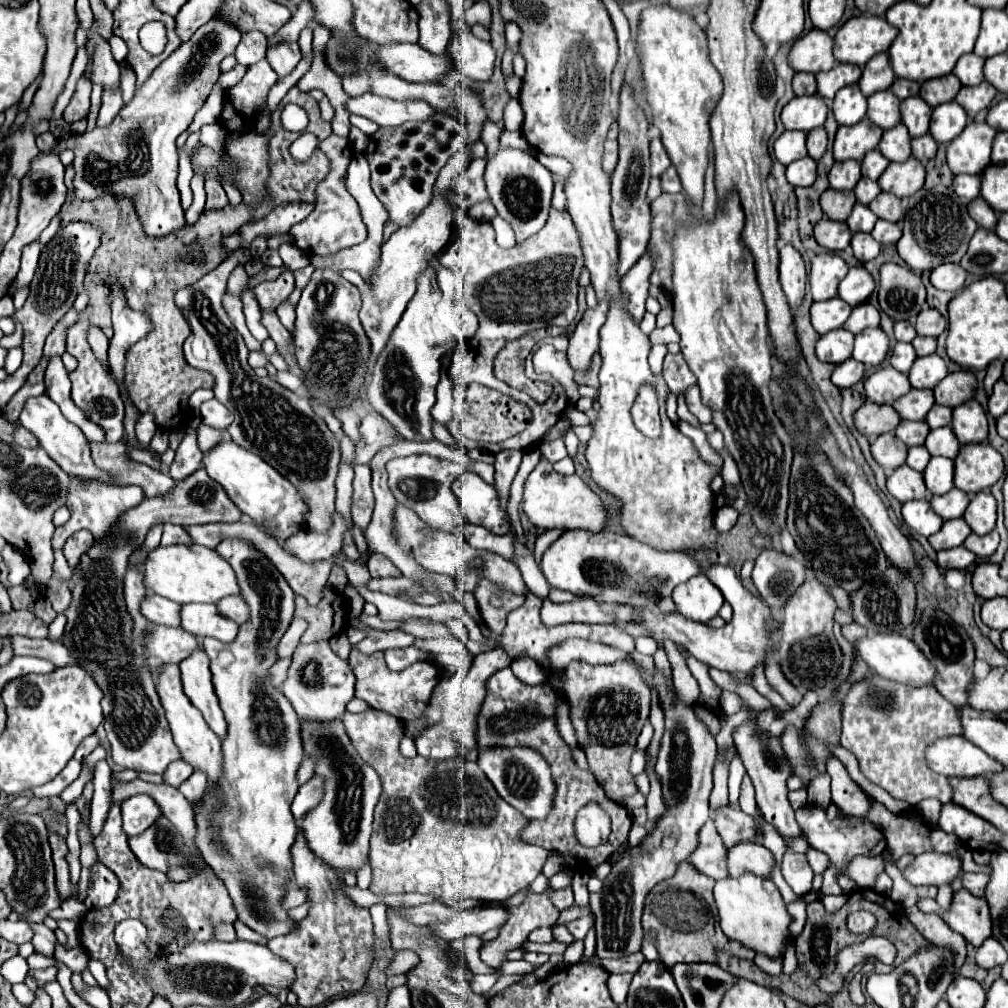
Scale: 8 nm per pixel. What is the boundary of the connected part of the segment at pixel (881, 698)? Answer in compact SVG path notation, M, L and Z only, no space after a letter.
M877 674L853 684L843 694L843 732L841 746L853 752L861 772L893 798L915 806L925 798L951 802L949 778L933 772L925 762L929 742L945 736L963 736L957 708L947 702L933 686L907 688Z

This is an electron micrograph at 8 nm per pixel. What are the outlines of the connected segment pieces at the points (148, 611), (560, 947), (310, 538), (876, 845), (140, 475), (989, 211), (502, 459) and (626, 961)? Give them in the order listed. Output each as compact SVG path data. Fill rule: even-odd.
M149 594L141 604L143 616L153 624L163 626L179 626L181 624L181 606L169 598L161 598L157 594Z
M527 942L525 944L525 948L529 950L529 952L545 952L545 954L563 954L565 952L565 948L567 948L567 944L563 944L563 942L549 942L549 944L533 944L533 942Z
M335 514L333 518L335 524L327 534L307 534L307 530L301 530L283 542L283 550L303 562L319 562L331 558L341 548L345 530L345 520L339 514Z
M799 808L797 810L797 822L801 826L803 836L807 838L807 842L815 848L821 850L829 856L829 868L823 872L823 886L821 886L821 894L841 894L843 890L837 884L837 878L847 870L849 862L855 856L877 856L881 852L885 852L887 842L885 836L869 822L863 820L845 820L841 816L837 816L833 822L827 820L825 810L821 808Z
M125 440L115 444L91 442L91 454L97 468L109 470L109 474L117 474L117 486L137 484L145 490L145 496L163 496L175 484L171 476L129 458Z
M981 196L973 198L973 200L967 204L967 208L969 208L969 216L971 216L981 228L985 228L985 230L995 230L995 226L997 226L997 212L995 212Z
M501 450L495 454L495 490L501 506L507 506L509 502L509 486L513 482L513 476L517 474L521 456L521 450Z
M637 952L637 954L623 956L619 960L599 960L597 956L593 956L589 960L591 962L601 962L607 968L607 972L629 972L629 974L635 974L639 970L639 966L645 962L645 956L641 952Z

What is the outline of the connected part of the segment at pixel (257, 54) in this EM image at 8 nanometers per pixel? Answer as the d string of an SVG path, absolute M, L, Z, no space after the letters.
M251 30L251 32L243 34L243 38L235 50L235 56L237 56L239 64L251 66L265 58L265 50L267 50L267 36L259 34L259 30Z

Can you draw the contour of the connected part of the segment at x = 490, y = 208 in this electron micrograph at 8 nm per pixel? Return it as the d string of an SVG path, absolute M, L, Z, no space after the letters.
M487 200L487 202L479 202L479 204L475 204L471 210L469 210L469 216L471 218L475 218L475 220L491 220L493 216L497 216L497 210L495 210L495 206Z

